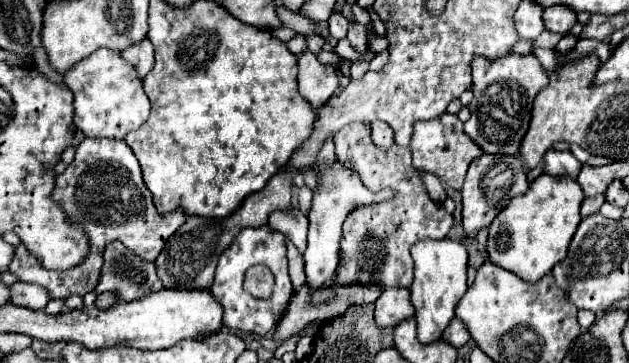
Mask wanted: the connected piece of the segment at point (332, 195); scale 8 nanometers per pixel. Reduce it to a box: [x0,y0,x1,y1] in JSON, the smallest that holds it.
[303,160,395,286]

